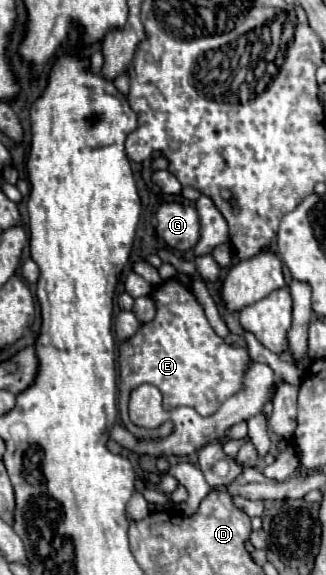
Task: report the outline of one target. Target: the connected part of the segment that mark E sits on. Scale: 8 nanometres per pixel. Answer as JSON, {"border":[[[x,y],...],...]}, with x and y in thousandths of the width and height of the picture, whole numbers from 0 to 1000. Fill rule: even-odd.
{"border":[[[512,485],[500,496],[469,503],[463,517],[482,527],[482,548],[469,558],[445,562],[426,579],[402,590],[371,597],[365,603],[365,642],[371,642],[371,666],[365,666],[365,722],[377,739],[420,760],[420,763],[506,763],[531,753],[531,736],[512,732],[488,746],[451,750],[420,746],[390,725],[390,697],[402,677],[433,666],[475,670],[500,683],[500,708],[592,708],[610,722],[635,725],[653,722],[672,704],[709,690],[709,683],[739,677],[739,663],[752,652],[758,635],[770,631],[764,614],[739,603],[696,600],[660,576],[641,569],[635,551],[617,530],[598,523],[592,510],[543,492],[537,485]]]}

